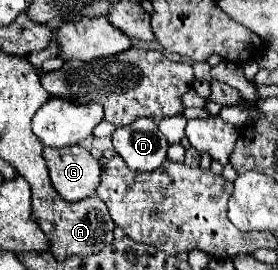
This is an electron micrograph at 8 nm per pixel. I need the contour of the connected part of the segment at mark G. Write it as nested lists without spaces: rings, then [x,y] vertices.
[[[76,145],[66,151],[54,151],[44,147],[42,151],[54,189],[64,201],[80,201],[96,195],[100,179],[100,163],[88,149]]]

